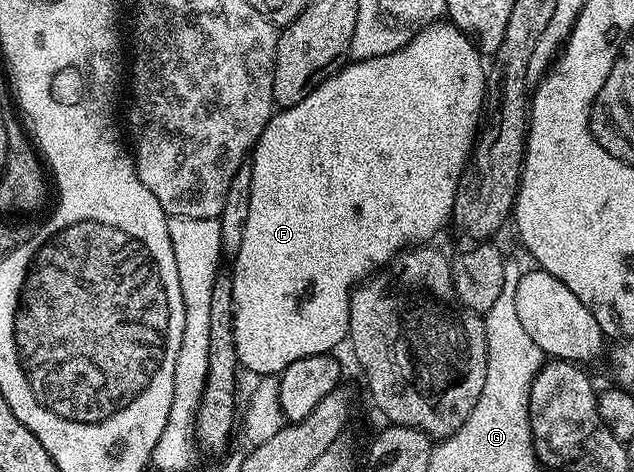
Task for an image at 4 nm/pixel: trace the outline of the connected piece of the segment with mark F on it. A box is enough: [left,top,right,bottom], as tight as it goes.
[230,20,486,376]

